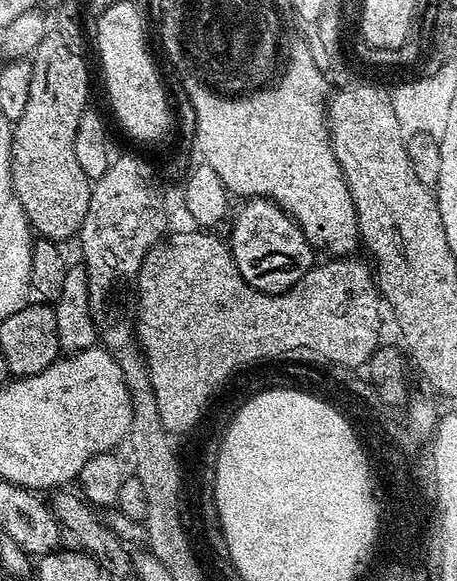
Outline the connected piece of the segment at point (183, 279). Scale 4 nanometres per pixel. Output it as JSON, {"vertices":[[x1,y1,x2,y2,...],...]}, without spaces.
{"vertices":[[193,230,194,232,178,232,175,236,167,235,158,241,143,260,140,266,136,283,136,341,145,356,147,370,150,371,152,390,156,394,156,406,160,410,160,420,168,433,176,432,179,429,187,428,194,421,198,410,207,411,210,403,215,399,216,393,231,379,233,370,238,364,254,357,267,355,281,355,286,353,298,353,307,355,308,358,321,357,324,360,338,360,347,363,358,363,369,360,375,350,380,346,378,340,378,327,382,324,382,308,380,293,376,283,375,273,371,265,358,258,330,258,327,264,315,263,312,268,295,285,292,285,286,292,270,295,258,292,241,277,237,269,233,254,225,239,217,240,214,234,206,230]]}

